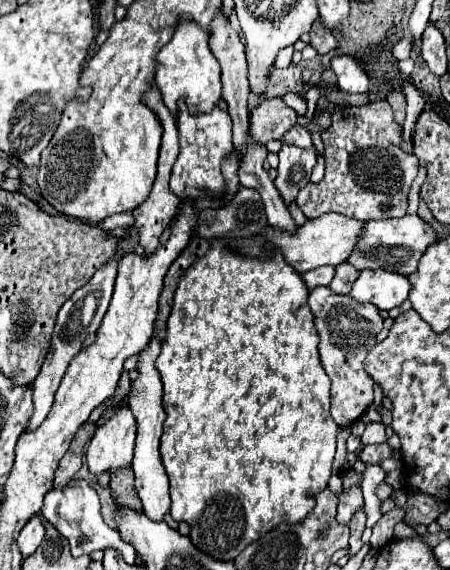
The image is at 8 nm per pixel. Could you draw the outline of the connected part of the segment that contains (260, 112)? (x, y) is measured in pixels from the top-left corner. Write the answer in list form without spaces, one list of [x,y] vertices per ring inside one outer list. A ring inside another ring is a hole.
[[[267,99],[251,111],[251,135],[259,143],[281,139],[287,129],[297,123],[297,113],[281,99]]]

